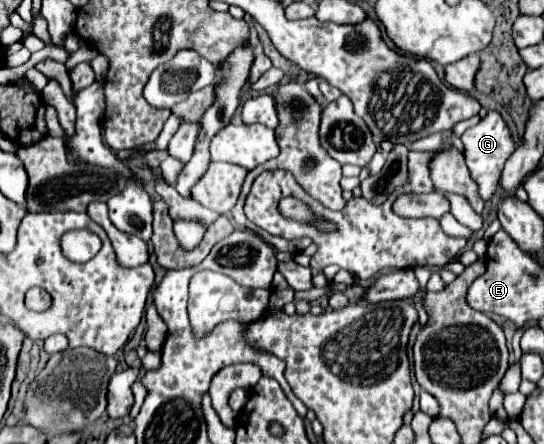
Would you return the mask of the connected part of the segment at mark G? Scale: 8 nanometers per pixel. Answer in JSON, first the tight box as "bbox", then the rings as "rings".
{"bbox":[462,110,516,202],"rings":[[[488,110],[488,114],[472,128],[468,128],[462,134],[462,144],[464,144],[464,158],[466,158],[466,166],[470,168],[470,174],[474,178],[474,182],[478,184],[478,194],[484,202],[488,202],[496,188],[498,188],[498,180],[504,168],[504,162],[508,160],[508,156],[516,150],[516,144],[512,140],[510,128],[506,126],[504,118],[496,112],[496,110]]]}

